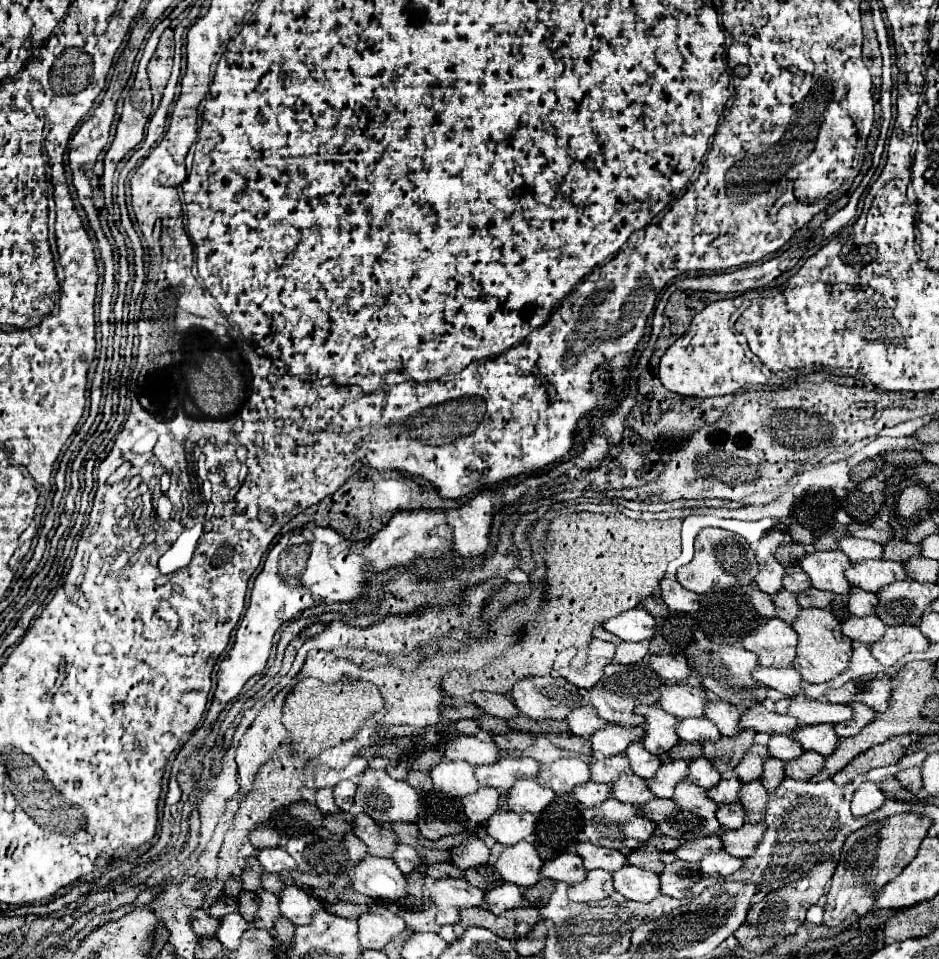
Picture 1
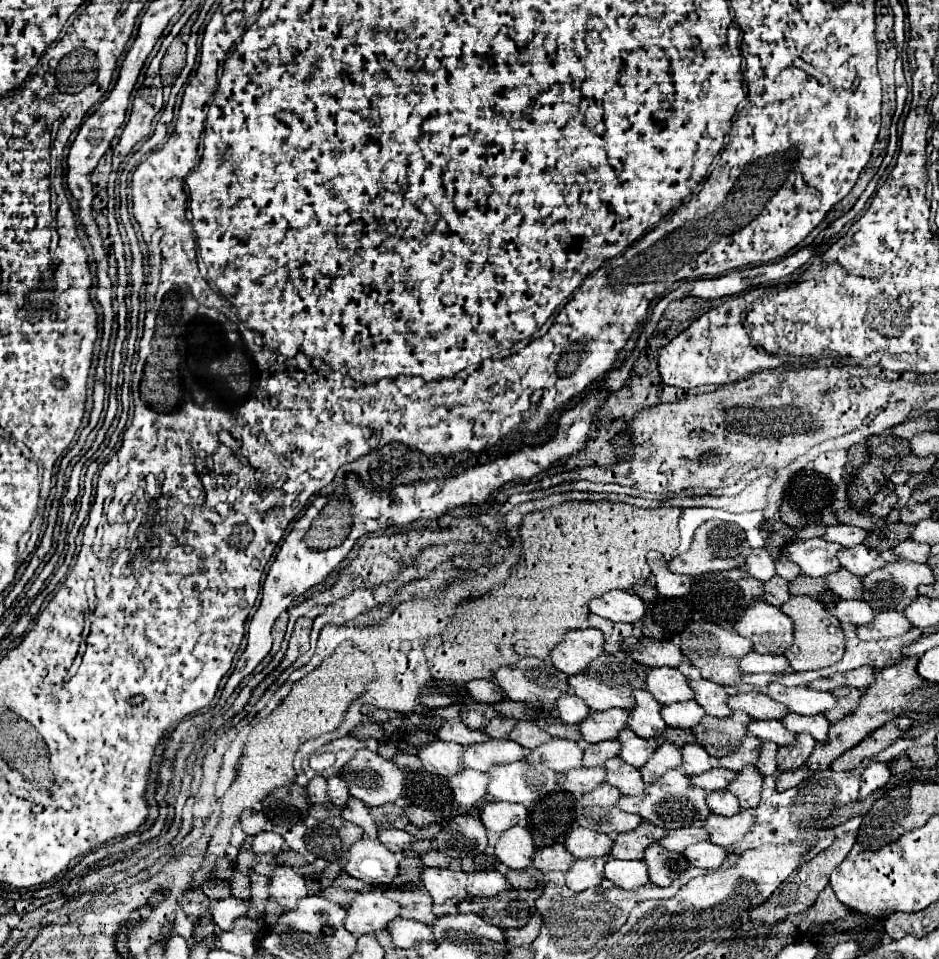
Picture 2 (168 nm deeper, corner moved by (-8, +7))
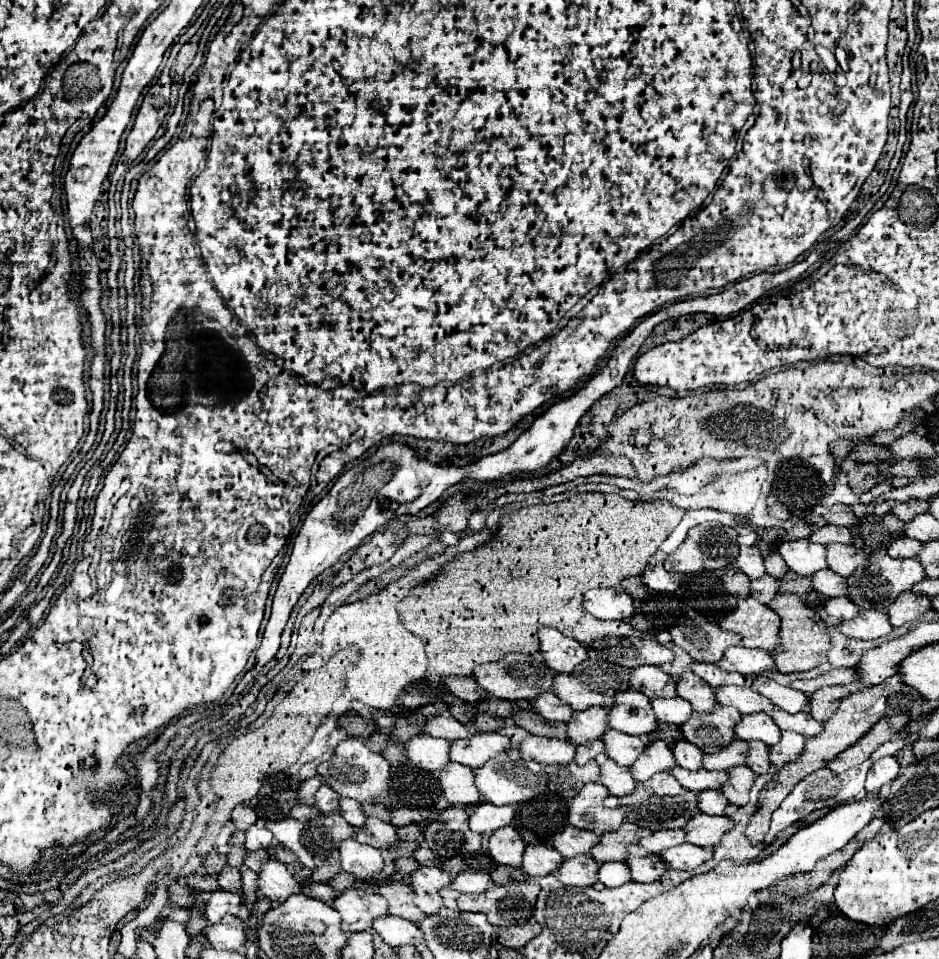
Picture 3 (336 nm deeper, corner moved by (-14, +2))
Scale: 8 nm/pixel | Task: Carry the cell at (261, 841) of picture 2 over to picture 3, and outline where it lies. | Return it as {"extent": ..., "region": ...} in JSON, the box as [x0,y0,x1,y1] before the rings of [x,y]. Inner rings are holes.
{"extent":[246,826,274,850],"region":[[[252,826],[246,832],[246,850],[268,850],[274,842],[274,836],[266,828],[256,828]]]}

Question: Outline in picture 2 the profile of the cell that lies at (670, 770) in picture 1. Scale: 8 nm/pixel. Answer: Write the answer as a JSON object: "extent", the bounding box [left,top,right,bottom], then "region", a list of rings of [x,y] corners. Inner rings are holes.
{"extent":[640,743,680,783],"region":[[[662,743],[656,747],[656,753],[640,767],[640,775],[644,783],[652,783],[662,777],[668,769],[680,767],[680,751],[672,743]]]}

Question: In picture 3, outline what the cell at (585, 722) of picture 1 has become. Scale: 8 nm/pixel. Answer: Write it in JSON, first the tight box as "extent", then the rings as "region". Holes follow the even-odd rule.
{"extent":[532,692,574,722],"region":[[[554,692],[540,694],[538,698],[534,698],[532,704],[534,710],[548,722],[570,722],[570,718],[574,716],[574,710],[566,702],[560,702]]]}

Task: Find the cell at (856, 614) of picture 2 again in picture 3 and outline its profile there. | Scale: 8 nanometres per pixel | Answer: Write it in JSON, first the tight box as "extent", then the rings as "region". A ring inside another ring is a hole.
{"extent":[826,598,858,620],"region":[[[830,598],[826,602],[826,612],[838,620],[852,620],[858,616],[858,606],[850,598]]]}

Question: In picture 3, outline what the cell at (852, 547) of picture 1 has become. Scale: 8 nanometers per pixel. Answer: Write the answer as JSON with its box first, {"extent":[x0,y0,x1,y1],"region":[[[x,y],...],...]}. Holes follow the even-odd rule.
{"extent":[810,526,852,544],"region":[[[822,526],[820,530],[816,530],[810,536],[812,542],[820,542],[820,544],[832,544],[832,542],[842,542],[842,544],[850,544],[852,542],[852,532],[848,528],[842,526]]]}

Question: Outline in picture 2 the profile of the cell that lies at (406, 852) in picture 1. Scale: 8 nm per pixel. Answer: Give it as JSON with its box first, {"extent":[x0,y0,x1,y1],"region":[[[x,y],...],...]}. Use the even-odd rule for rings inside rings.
{"extent":[378,829,412,853],"region":[[[380,829],[378,831],[378,841],[386,849],[390,849],[392,853],[398,853],[398,851],[402,851],[412,841],[412,835],[408,835],[402,829]]]}

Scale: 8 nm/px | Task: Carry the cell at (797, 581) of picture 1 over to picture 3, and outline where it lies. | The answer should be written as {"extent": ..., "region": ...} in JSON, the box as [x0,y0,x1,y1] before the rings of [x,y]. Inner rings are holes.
{"extent":[764,552,790,578],"region":[[[776,552],[764,558],[764,566],[766,566],[766,572],[772,574],[774,578],[782,578],[782,576],[790,570],[790,568],[786,566],[786,562],[782,560],[782,556],[776,554]]]}

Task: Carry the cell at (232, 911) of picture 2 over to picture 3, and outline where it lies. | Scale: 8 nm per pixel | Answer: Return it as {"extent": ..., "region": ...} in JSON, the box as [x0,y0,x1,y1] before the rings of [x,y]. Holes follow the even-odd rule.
{"extent":[206,890,240,924],"region":[[[216,890],[210,894],[208,902],[206,902],[206,918],[216,924],[220,922],[226,914],[238,914],[240,910],[240,896],[234,892],[226,892],[226,890]]]}

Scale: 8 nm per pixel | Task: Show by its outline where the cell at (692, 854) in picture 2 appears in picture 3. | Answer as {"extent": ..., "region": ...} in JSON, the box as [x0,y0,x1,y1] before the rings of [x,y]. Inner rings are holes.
{"extent":[660,842,714,870],"region":[[[686,842],[682,846],[664,850],[660,858],[666,860],[670,864],[670,868],[674,868],[674,870],[694,870],[694,868],[702,866],[704,862],[710,862],[712,856],[714,856],[712,850]]]}

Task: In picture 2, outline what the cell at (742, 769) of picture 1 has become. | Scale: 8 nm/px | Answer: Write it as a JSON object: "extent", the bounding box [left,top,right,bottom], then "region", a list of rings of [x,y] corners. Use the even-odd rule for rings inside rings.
{"extent":[716,735,760,771],"region":[[[744,735],[744,741],[740,741],[736,751],[716,759],[716,765],[724,769],[740,771],[744,765],[758,761],[758,751],[760,751],[760,739],[756,739],[754,735]]]}

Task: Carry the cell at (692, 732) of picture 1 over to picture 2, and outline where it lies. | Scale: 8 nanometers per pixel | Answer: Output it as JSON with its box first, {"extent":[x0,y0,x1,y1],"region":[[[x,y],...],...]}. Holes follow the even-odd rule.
{"extent":[662,701,704,729],"region":[[[684,701],[684,703],[672,703],[662,705],[662,717],[666,725],[678,727],[678,729],[692,729],[700,723],[700,717],[704,715],[704,709],[696,705],[696,701]]]}

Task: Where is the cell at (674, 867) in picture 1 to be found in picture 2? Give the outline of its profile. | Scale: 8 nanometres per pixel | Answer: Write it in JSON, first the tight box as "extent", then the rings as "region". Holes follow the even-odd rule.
{"extent":[642,845,688,887],"region":[[[660,845],[648,847],[642,861],[648,865],[650,881],[660,887],[670,885],[672,879],[678,877],[688,867],[688,861],[684,859],[682,853],[672,853]]]}

